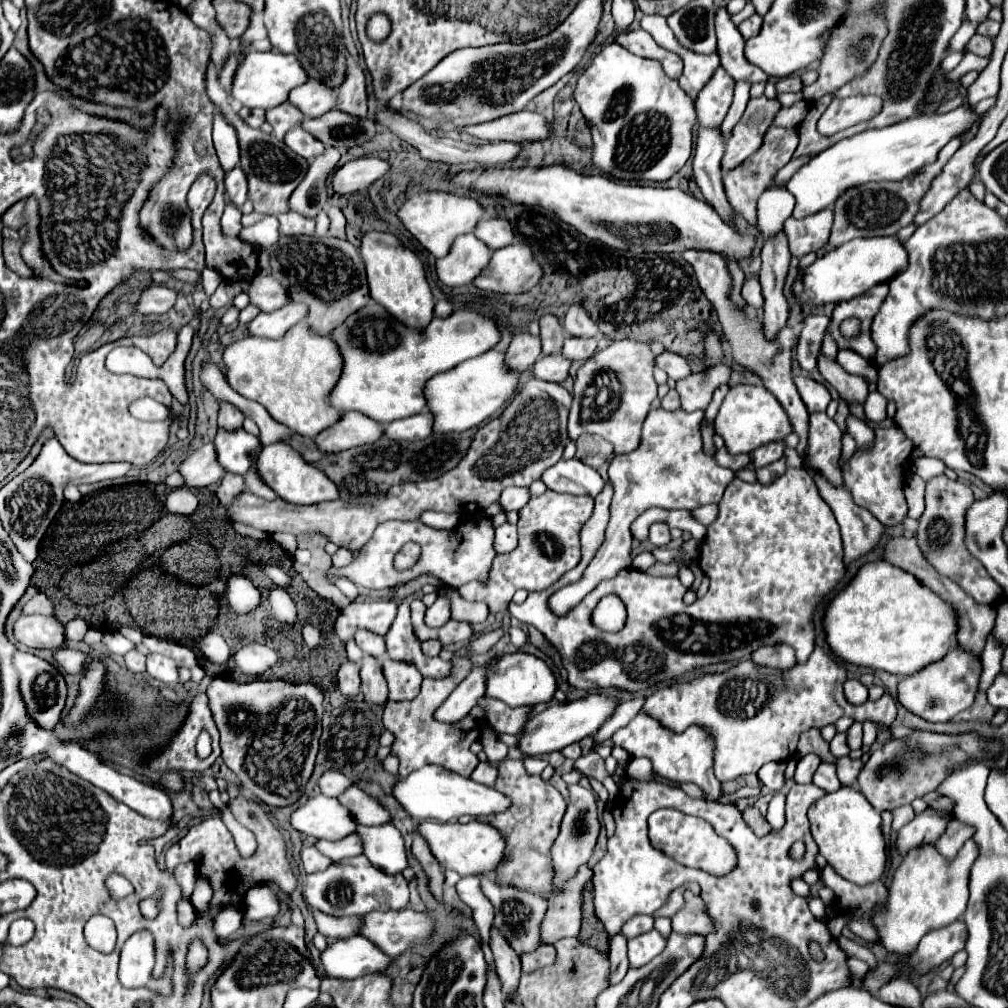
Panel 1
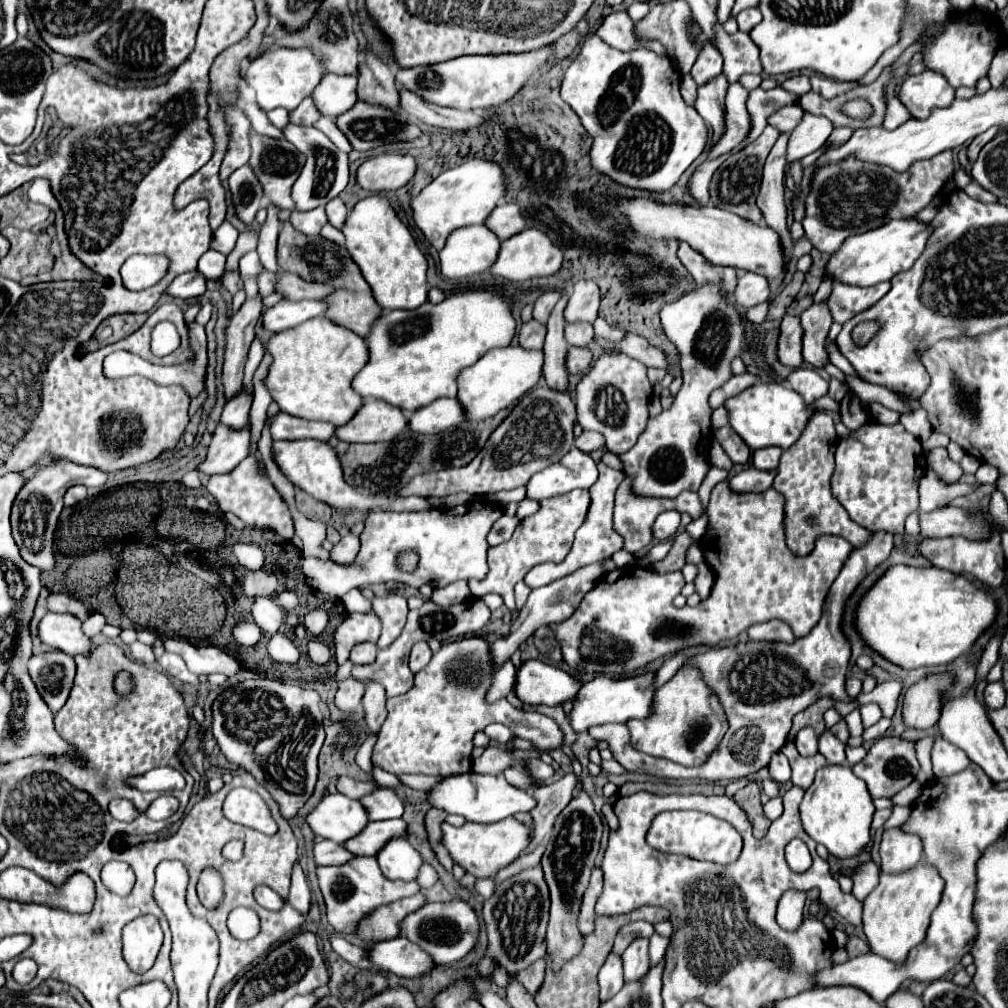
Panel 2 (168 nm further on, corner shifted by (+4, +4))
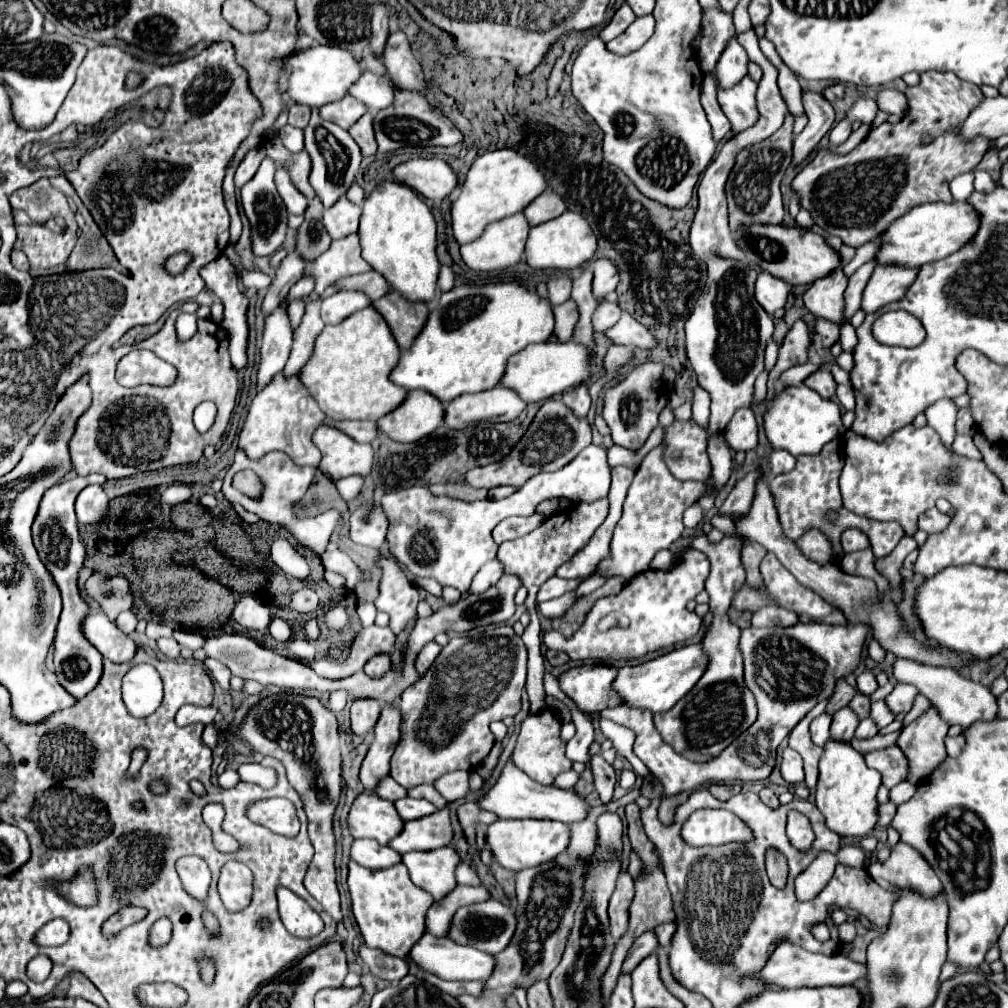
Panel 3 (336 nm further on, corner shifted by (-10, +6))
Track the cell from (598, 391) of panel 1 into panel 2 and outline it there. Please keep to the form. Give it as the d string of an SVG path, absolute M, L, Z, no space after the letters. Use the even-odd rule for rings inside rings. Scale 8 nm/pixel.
M603 354L593 362L589 372L581 378L575 390L575 404L577 404L577 422L583 426L583 430L595 430L605 436L607 450L615 454L623 454L629 450L639 434L645 430L649 420L649 398L653 394L653 388L647 380L647 368L629 358L627 354ZM621 398L625 410L621 408Z

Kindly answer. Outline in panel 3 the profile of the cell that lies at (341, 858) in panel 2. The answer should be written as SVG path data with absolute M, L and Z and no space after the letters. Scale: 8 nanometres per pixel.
M367 838L353 840L349 848L349 858L371 870L389 868L391 864L401 862L401 856L395 850L391 850L389 846L375 844L375 840L367 840Z

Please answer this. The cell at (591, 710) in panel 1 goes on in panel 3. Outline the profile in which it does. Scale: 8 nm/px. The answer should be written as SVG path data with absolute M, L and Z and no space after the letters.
M691 644L681 650L663 654L655 660L649 660L645 664L621 668L613 682L613 690L621 698L621 704L625 704L629 708L641 708L641 710L649 710L653 714L669 712L685 694L689 694L689 690L701 678L701 672L705 670L705 662L707 660L701 652L701 644Z

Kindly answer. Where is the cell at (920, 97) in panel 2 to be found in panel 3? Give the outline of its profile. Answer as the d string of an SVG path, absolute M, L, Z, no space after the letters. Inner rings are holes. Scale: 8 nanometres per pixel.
M923 72L919 84L909 86L905 94L909 98L909 110L899 124L881 124L845 156L819 150L793 180L793 190L799 194L801 206L811 212L815 224L831 236L839 236L847 246L859 248L875 240L893 220L913 206L953 202L949 182L957 174L975 170L989 148L989 140L955 144L955 136L945 130L955 128L983 100L979 86L959 80L953 72ZM923 132L935 136L927 146L919 144Z

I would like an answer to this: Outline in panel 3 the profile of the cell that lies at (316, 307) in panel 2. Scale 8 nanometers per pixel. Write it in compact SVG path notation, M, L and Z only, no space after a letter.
M335 292L333 296L321 300L321 318L325 324L339 324L345 316L363 310L369 304L371 300L363 296L363 292Z

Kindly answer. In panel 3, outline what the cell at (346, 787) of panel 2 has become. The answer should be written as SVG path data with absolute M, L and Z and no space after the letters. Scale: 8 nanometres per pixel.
M385 776L379 780L379 784L375 786L375 794L383 800L389 800L389 802L395 802L395 800L407 796L405 788L399 786L395 780L391 780L391 776Z

